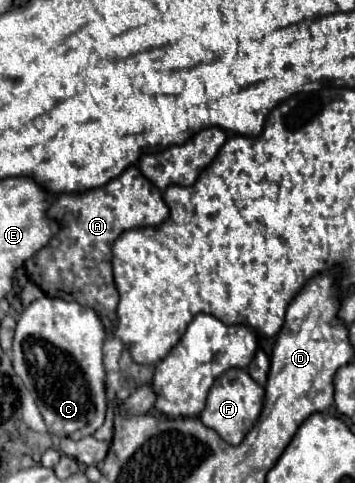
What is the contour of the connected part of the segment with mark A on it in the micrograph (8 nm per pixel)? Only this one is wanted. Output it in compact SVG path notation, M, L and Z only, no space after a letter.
M129 166L123 174L101 188L51 198L47 218L59 222L59 232L23 264L27 278L49 298L79 302L93 308L99 318L117 322L119 294L113 280L111 248L121 232L159 226L169 218L169 208L163 202L161 190L155 188L137 166Z

